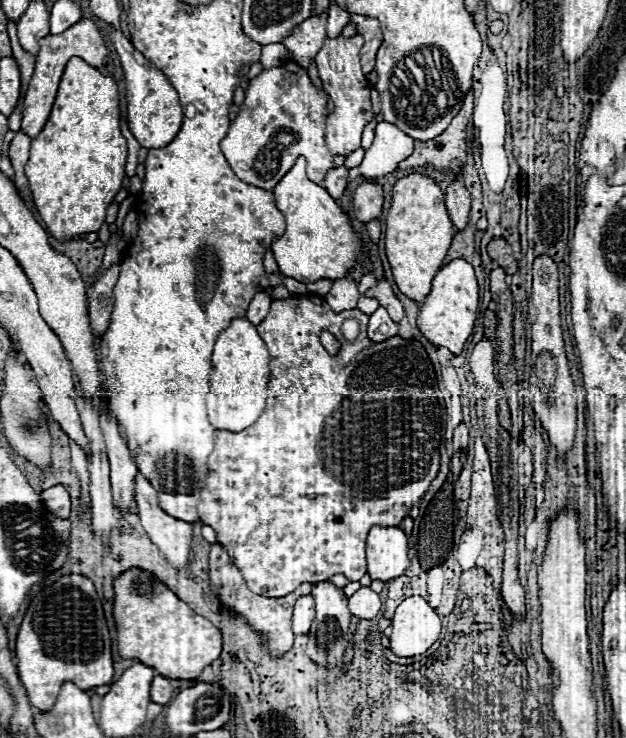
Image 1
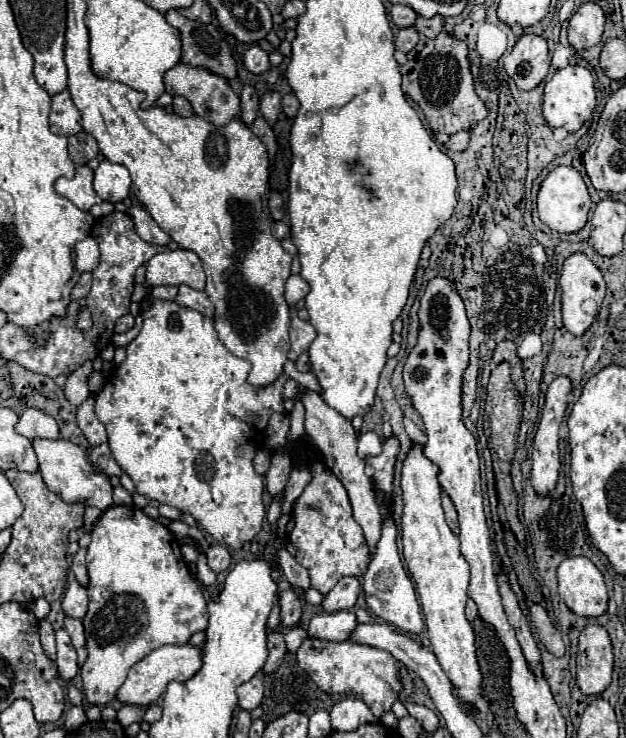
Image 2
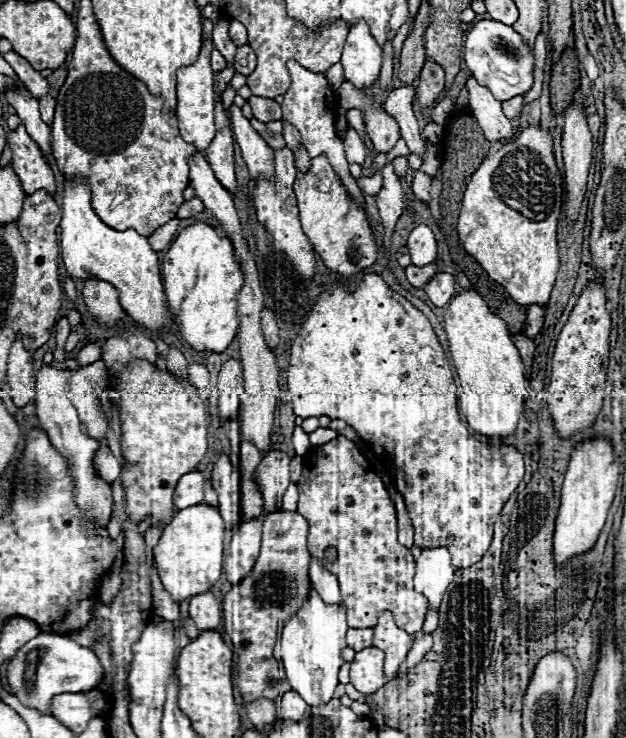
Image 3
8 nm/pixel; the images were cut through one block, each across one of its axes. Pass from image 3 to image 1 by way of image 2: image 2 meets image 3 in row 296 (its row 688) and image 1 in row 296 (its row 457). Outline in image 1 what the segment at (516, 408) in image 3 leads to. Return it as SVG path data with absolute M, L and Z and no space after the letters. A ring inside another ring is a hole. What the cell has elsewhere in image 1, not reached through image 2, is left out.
M410 174L394 184L384 242L394 280L400 292L406 294L410 300L422 302L430 294L432 278L442 266L454 232L456 228L444 206L444 194L430 176Z

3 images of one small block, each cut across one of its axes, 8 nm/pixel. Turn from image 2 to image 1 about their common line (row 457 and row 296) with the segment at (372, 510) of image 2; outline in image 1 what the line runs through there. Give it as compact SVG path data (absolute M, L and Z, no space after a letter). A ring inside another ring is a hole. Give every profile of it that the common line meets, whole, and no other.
M346 278L334 280L330 292L324 298L334 312L352 310L352 308L356 308L356 302L358 302L358 284L350 282Z

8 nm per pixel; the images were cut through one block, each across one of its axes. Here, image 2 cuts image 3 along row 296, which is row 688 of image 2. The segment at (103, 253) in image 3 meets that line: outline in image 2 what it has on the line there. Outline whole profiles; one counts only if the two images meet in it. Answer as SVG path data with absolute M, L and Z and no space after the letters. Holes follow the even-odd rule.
M182 644L182 646L160 646L154 652L150 652L144 660L136 662L126 682L118 690L118 700L124 704L136 704L136 706L150 706L154 704L166 690L166 684L172 680L184 682L190 676L194 676L202 668L202 648L194 644Z

